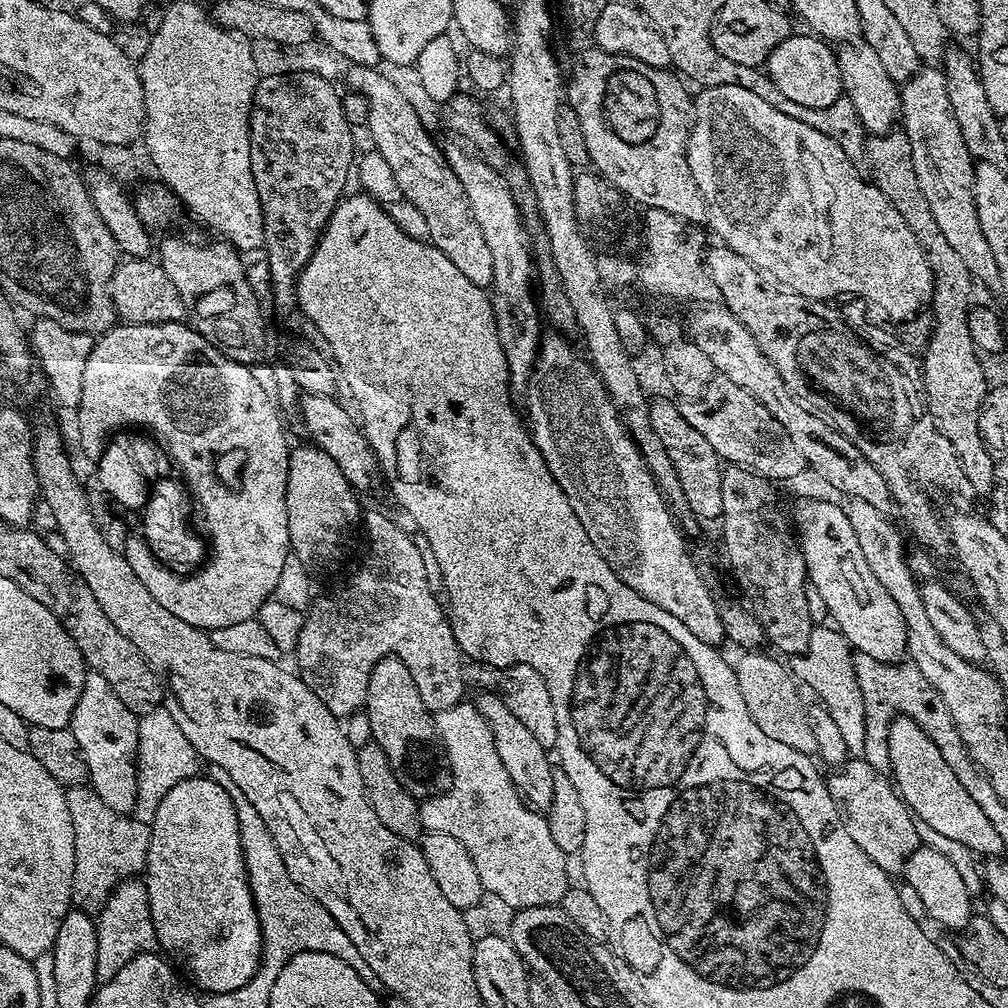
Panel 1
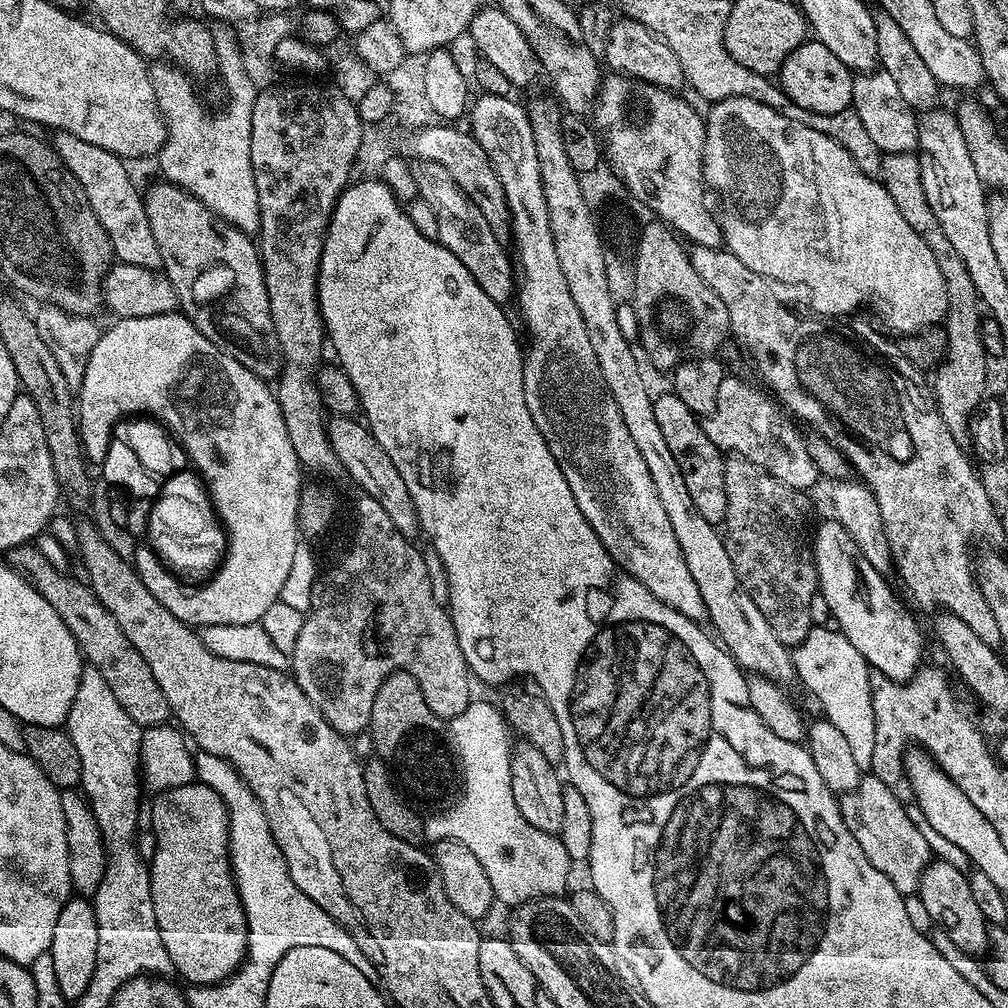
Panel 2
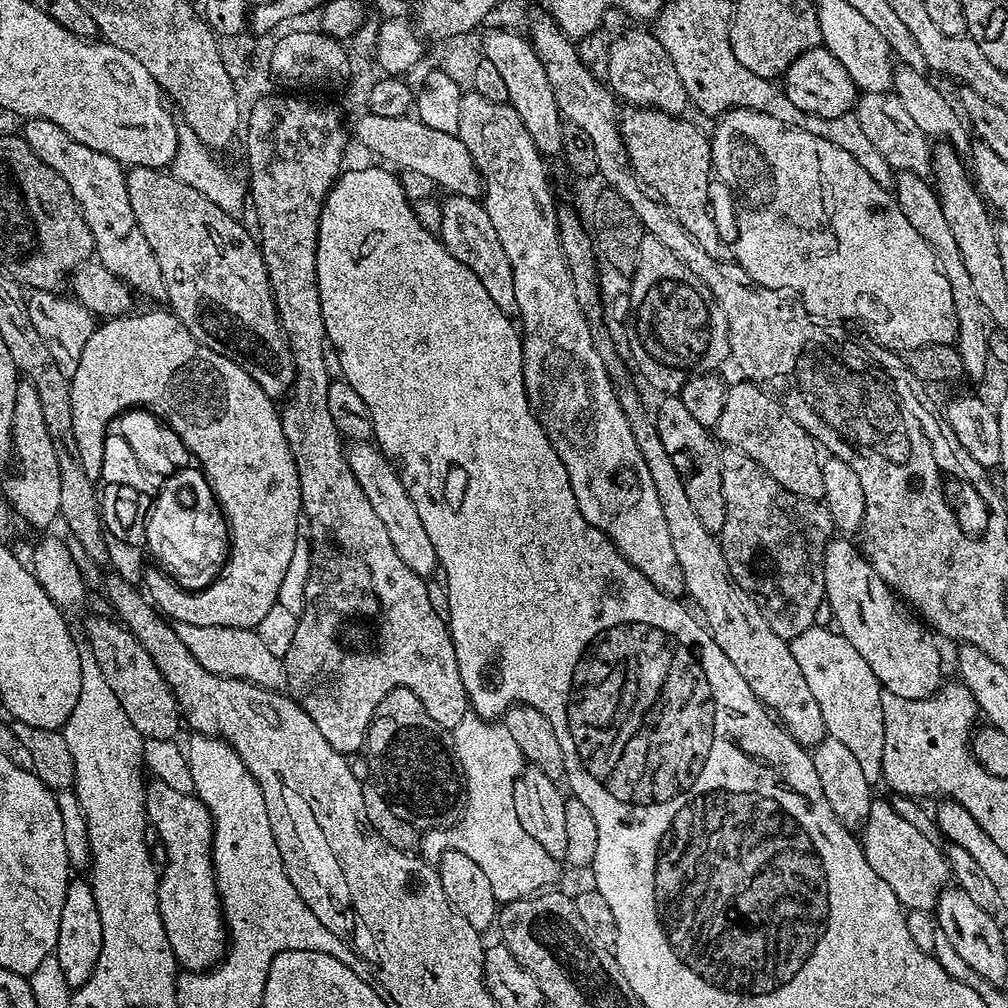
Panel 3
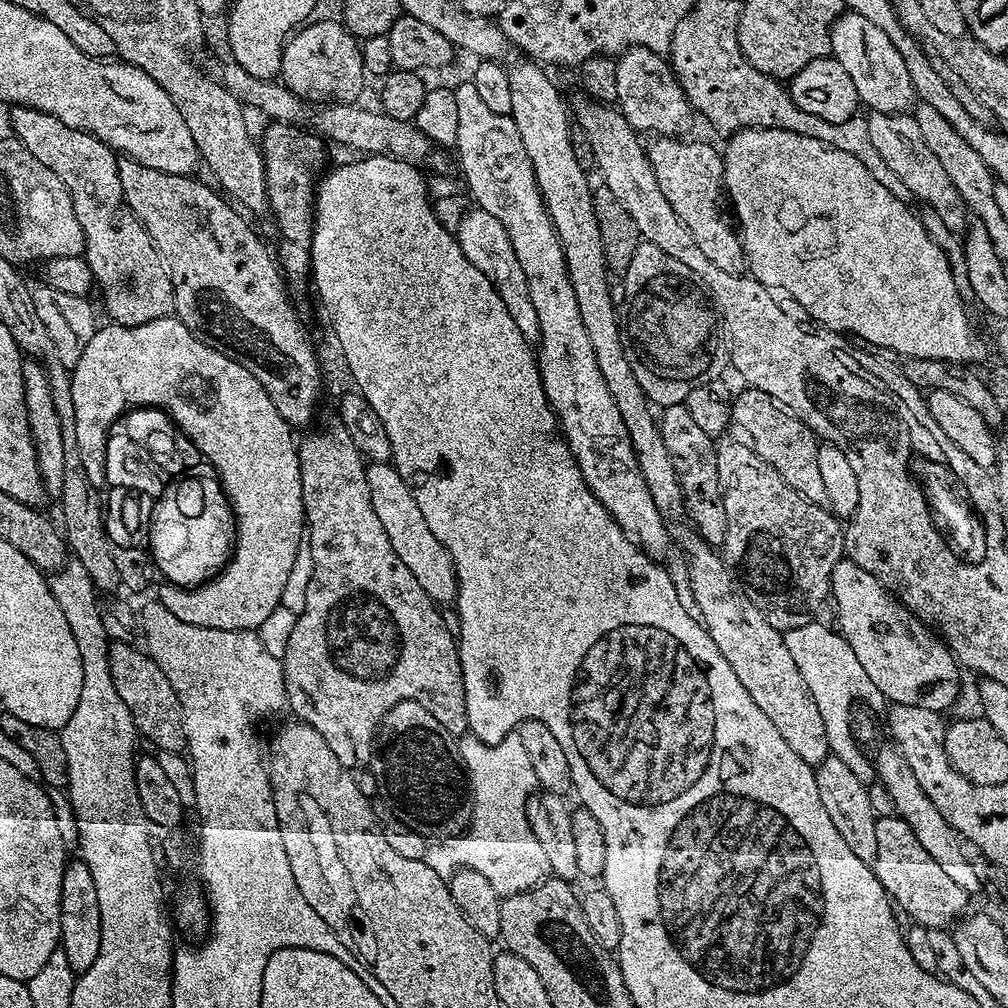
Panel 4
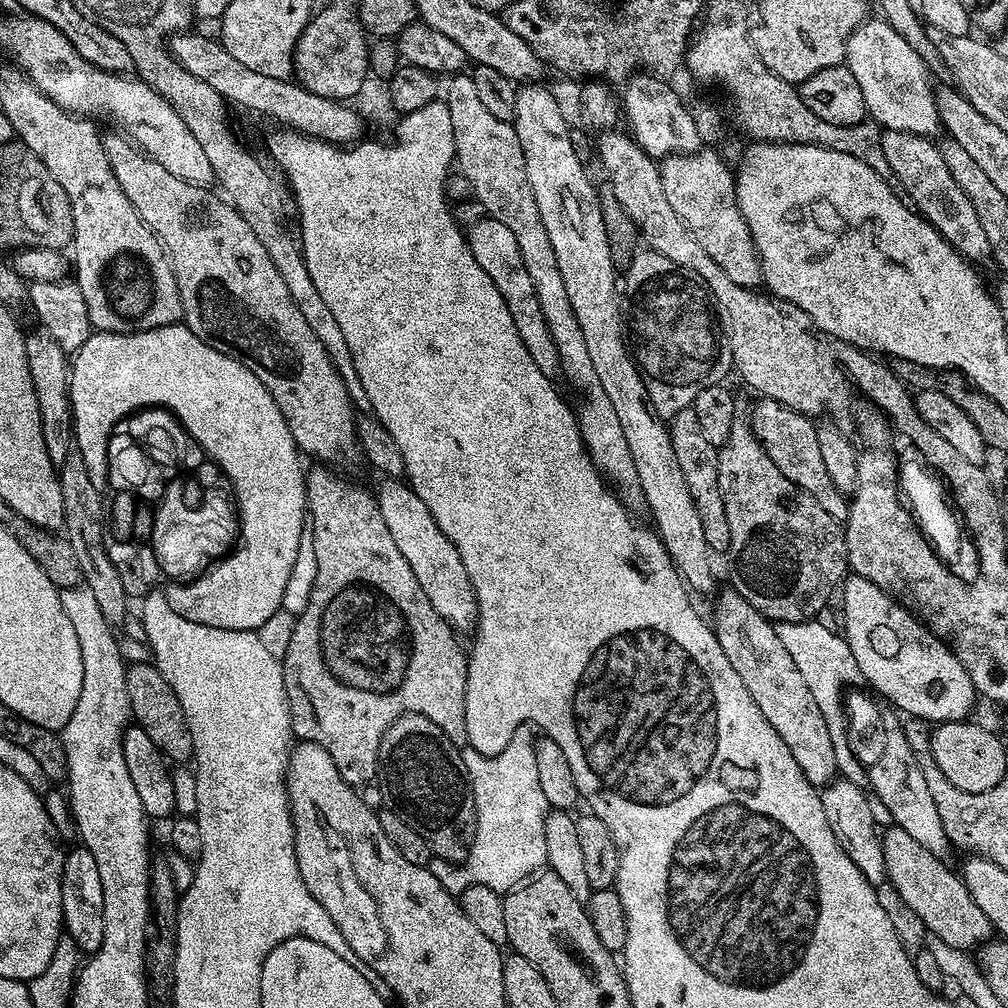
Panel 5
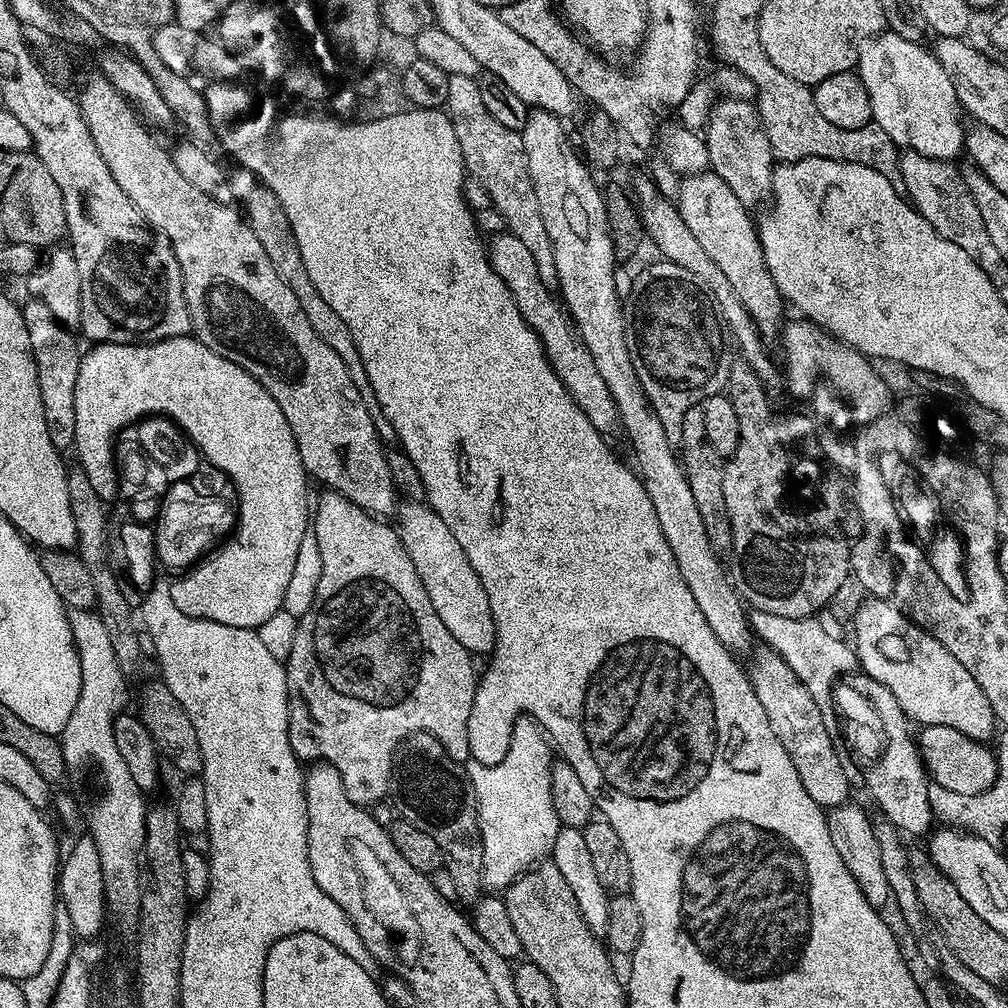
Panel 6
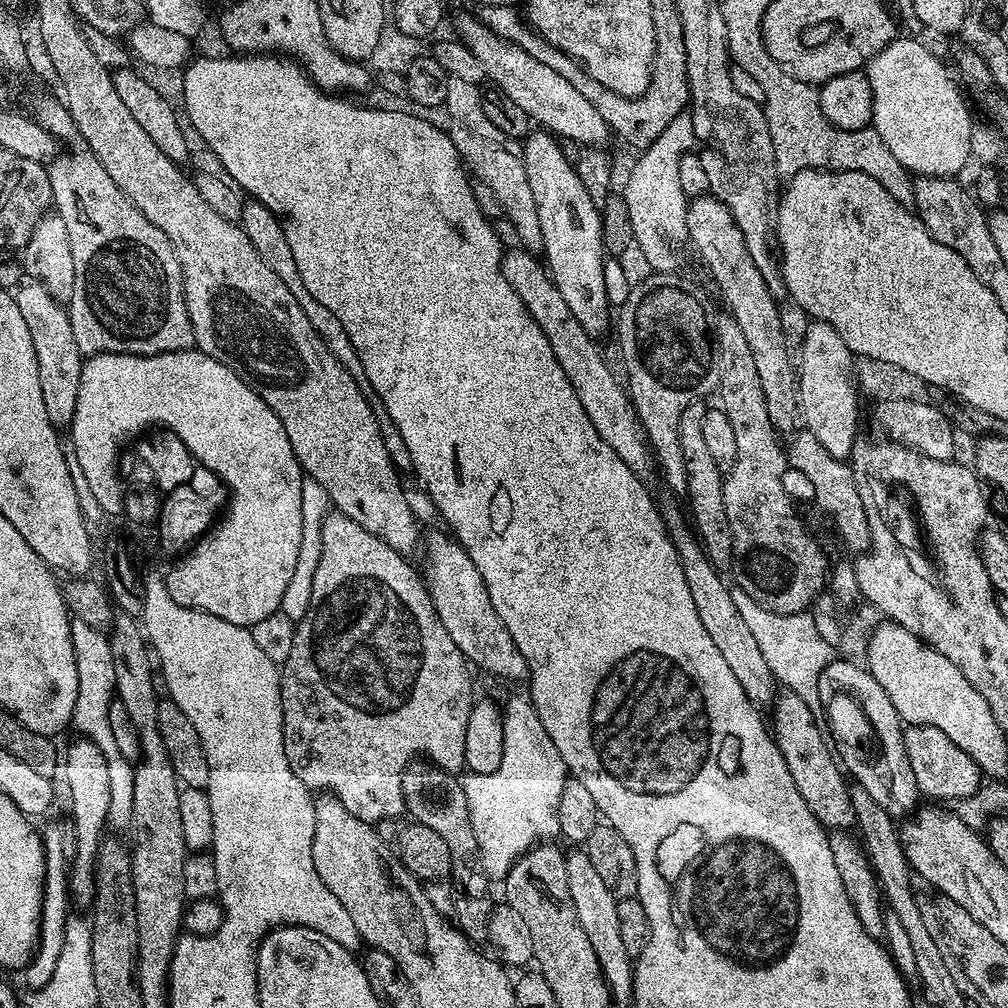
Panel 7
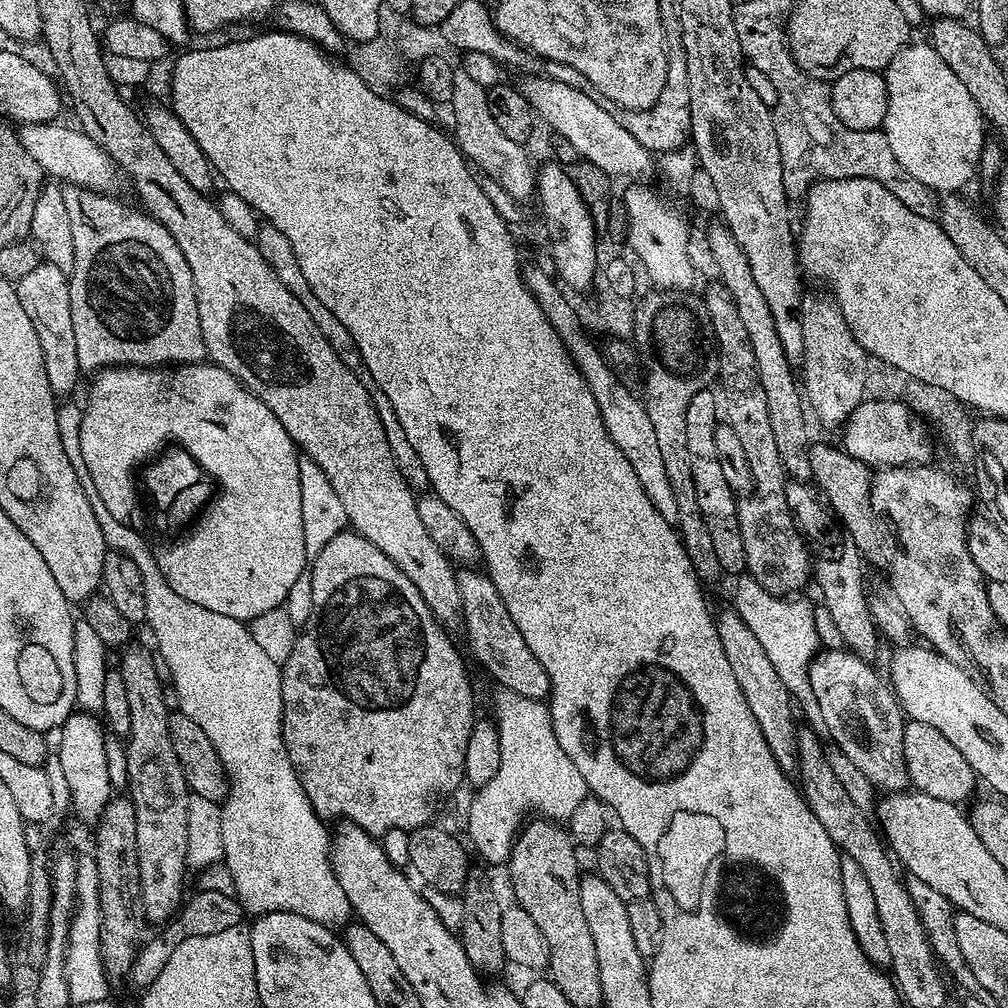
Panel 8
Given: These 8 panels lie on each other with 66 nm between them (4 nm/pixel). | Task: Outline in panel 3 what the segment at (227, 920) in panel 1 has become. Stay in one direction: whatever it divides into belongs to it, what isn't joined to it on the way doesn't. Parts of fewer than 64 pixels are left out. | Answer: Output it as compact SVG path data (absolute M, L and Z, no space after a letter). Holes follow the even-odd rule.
M155 778L147 781L144 809L149 825L164 843L164 856L168 859L160 872L158 910L162 914L162 926L166 926L166 938L170 938L170 950L174 950L176 963L184 972L207 972L223 961L226 951L224 910L220 906L220 892L216 889L216 872L212 869L212 815L193 793L179 792Z

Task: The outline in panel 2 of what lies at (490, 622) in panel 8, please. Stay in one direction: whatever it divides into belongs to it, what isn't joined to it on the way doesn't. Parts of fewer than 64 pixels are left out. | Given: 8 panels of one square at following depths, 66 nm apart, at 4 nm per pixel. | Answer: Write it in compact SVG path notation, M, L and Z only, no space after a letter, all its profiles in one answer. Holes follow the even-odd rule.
M332 416L326 424L330 446L338 458L343 475L349 476L360 487L359 491L365 496L374 498L382 510L386 510L390 522L401 535L412 538L420 532L420 519L414 510L414 504L406 490L406 484L402 482L402 476L390 462L390 456L382 446L378 446L378 438L359 419L350 416Z

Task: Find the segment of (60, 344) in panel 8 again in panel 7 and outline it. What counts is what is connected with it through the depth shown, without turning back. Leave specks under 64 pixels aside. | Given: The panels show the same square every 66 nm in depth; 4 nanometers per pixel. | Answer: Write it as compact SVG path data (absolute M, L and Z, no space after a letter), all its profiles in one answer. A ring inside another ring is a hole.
M24 282L15 289L16 305L22 318L26 318L26 326L30 326L30 338L34 342L34 354L38 354L38 379L42 381L42 399L46 405L46 414L50 414L50 422L58 430L69 427L74 418L74 410L78 406L78 386L82 378L85 357L80 355L78 342L74 342L74 330L70 327L68 309L61 301L56 300L39 282Z

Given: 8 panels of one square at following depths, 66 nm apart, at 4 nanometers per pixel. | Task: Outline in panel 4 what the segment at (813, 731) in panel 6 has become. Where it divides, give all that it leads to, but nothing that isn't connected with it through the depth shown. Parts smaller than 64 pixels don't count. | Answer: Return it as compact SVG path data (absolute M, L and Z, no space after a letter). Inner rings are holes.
M692 534L684 544L684 552L688 555L688 588L692 591L691 603L696 603L695 611L704 628L714 638L714 646L722 650L722 658L730 662L730 670L738 674L738 682L746 686L750 698L758 702L758 710L774 722L778 734L786 738L790 750L802 758L802 762L818 766L828 755L828 739L826 738L826 722L822 722L822 714L818 714L818 705L810 698L810 689L806 687L802 673L786 650L784 633L778 631L750 602L736 573L722 559L721 553L707 544L699 536Z

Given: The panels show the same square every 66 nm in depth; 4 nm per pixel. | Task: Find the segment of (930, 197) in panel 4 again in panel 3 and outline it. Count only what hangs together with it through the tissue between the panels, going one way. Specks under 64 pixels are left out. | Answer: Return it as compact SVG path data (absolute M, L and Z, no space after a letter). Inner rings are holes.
M895 91L863 93L856 101L854 115L862 125L866 138L870 138L878 154L882 154L882 158L886 158L888 165L896 172L913 172L923 178L929 175L932 163L929 137L918 130L918 125L903 108L902 98L898 98Z

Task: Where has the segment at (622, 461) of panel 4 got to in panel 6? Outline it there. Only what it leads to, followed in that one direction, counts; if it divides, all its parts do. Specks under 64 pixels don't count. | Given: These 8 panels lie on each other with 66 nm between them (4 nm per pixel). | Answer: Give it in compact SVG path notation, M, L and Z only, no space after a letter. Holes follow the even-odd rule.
M470 76L448 77L446 111L454 126L454 134L458 134L460 158L467 175L476 178L486 188L492 199L491 207L496 208L498 214L505 219L507 231L513 232L526 245L526 250L530 250L530 255L534 258L534 266L538 268L538 278L542 278L544 284L551 285L556 278L554 250L550 246L550 234L546 234L546 222L542 222L542 210L538 210L538 198L534 198L534 186L530 182L520 133L502 126L502 122L497 122L491 116L490 110L482 106L482 94L478 94L476 80Z

